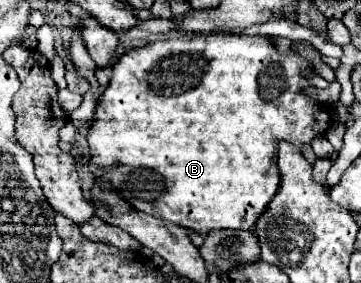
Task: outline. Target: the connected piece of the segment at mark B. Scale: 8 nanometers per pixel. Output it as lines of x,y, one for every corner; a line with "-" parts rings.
217,33
211,37
175,37
175,39
163,39
155,43
147,43
143,47
135,47
129,53
125,53
115,65
113,65
113,77
107,85
107,89
101,95
101,103
95,111
95,121
89,129
89,147
91,147
91,173
95,177
103,175
103,179
111,181
115,189
121,191
121,195
137,209
147,215
157,215
161,219
167,219
169,223
193,229
197,233
209,233
213,229
251,229
255,221
261,217
261,213
267,209
269,201
275,197
275,193
281,187
281,173
277,167
277,143
289,141
299,151
303,151
315,137
325,137
325,133
335,123
333,109
321,105
319,101
311,99
303,93
303,89
311,89
311,81
307,79
307,73
315,71
315,65
307,61
295,47
289,53
281,53
275,47
275,41
265,35
231,35
231,33

